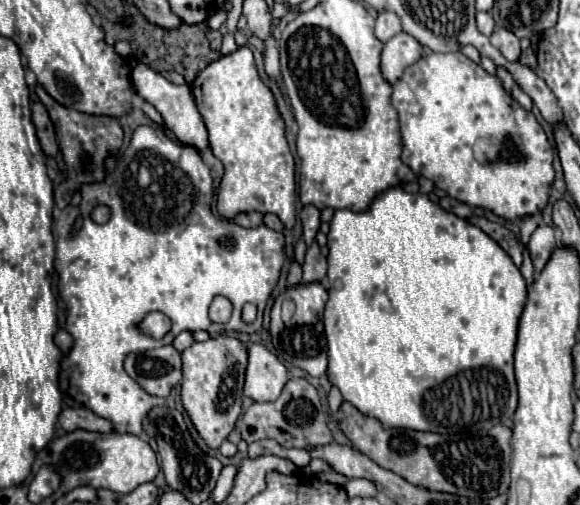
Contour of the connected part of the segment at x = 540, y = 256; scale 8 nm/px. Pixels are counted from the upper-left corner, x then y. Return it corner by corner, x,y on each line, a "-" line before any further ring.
540,225
540,227
532,233
530,243
528,243
528,249
530,249
532,263
534,263
534,269
536,269
536,271
542,271
542,269
544,269
544,265
548,263
554,247
558,247
554,227

